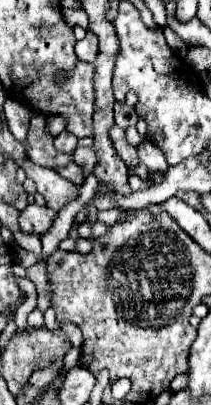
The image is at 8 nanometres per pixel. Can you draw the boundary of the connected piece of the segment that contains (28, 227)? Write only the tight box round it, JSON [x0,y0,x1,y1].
[20,204,54,234]

